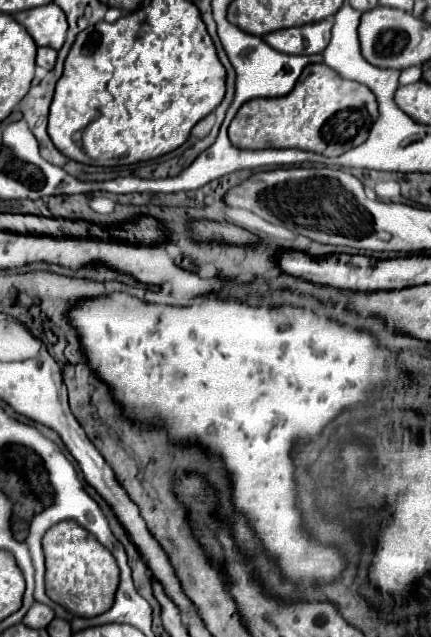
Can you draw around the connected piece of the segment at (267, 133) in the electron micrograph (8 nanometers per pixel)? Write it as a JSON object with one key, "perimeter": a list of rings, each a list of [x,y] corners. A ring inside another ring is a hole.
{"perimeter":[[[308,64],[290,94],[248,100],[234,116],[228,132],[238,148],[298,148],[322,156],[340,156],[362,144],[376,120],[378,104],[368,86],[340,78],[326,64]]]}

